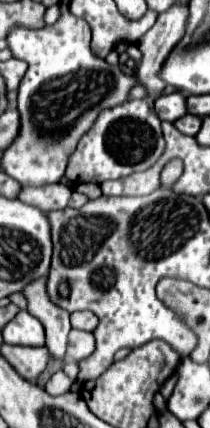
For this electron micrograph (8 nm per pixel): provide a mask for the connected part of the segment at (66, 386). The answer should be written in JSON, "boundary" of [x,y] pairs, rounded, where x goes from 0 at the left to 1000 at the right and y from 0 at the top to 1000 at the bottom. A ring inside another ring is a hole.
{"boundary":[[[286,864],[286,869],[267,869],[267,874],[229,888],[229,897],[219,897],[219,916],[229,916],[238,925],[286,925],[286,921],[324,916],[324,911],[343,907],[343,897],[352,897],[352,888],[324,883],[324,879]]]}

